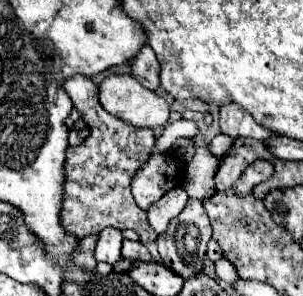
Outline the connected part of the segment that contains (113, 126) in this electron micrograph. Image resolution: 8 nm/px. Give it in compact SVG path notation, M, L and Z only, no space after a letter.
M73 76L65 80L63 88L73 100L73 106L79 110L81 118L89 124L89 136L81 146L69 146L65 162L65 200L61 222L65 230L73 232L79 238L89 234L99 234L103 228L131 228L139 234L143 244L155 240L155 230L147 222L147 212L143 212L131 194L131 178L139 166L151 156L155 146L155 134L151 128L127 126L123 120L111 116L99 104L97 86L85 76Z

